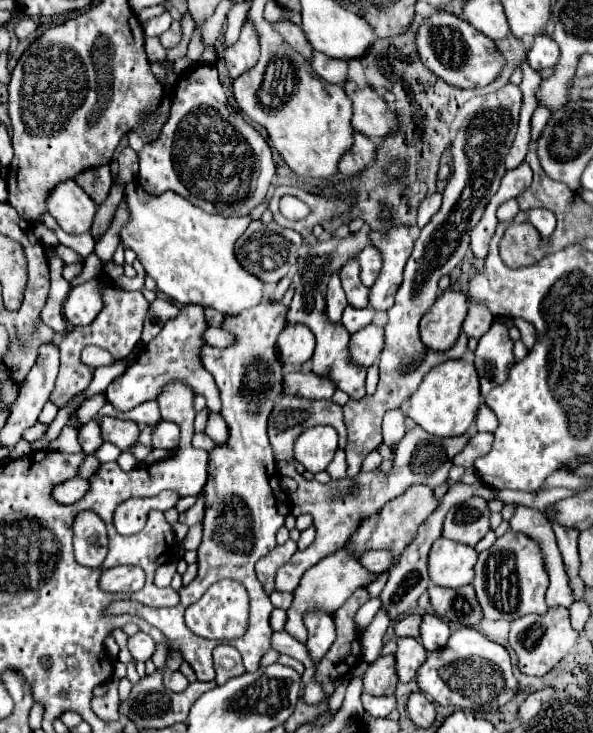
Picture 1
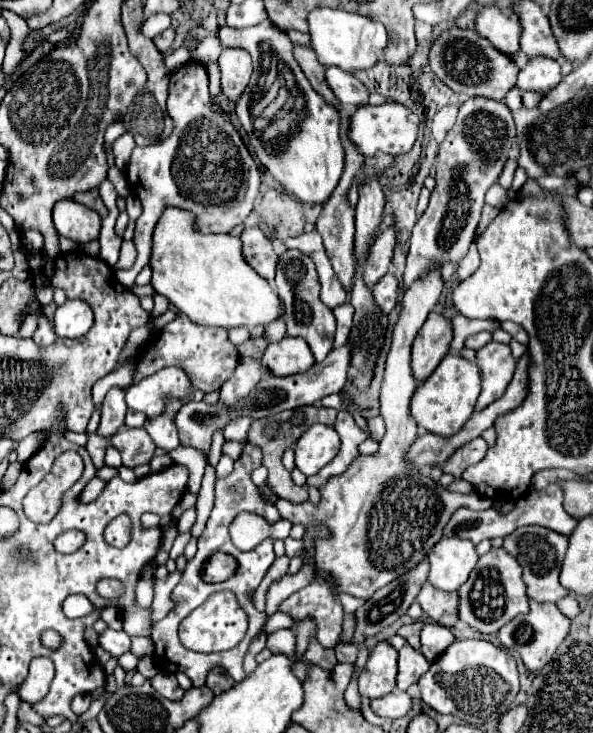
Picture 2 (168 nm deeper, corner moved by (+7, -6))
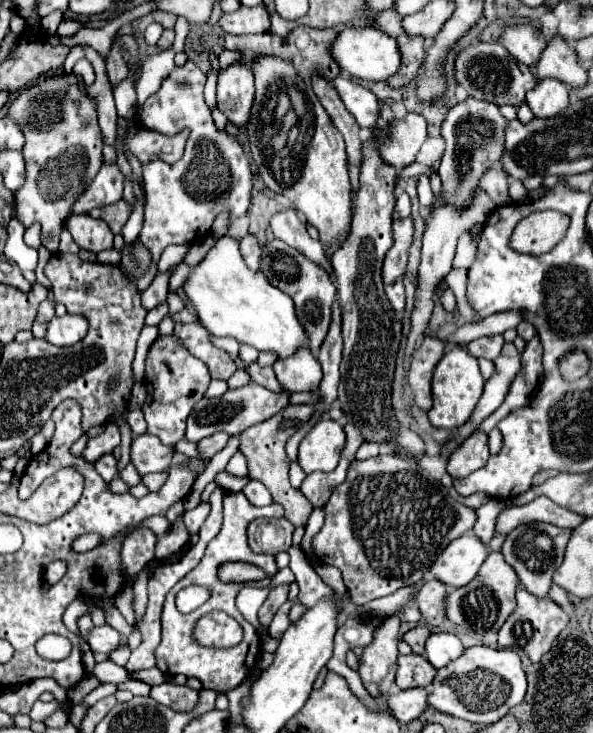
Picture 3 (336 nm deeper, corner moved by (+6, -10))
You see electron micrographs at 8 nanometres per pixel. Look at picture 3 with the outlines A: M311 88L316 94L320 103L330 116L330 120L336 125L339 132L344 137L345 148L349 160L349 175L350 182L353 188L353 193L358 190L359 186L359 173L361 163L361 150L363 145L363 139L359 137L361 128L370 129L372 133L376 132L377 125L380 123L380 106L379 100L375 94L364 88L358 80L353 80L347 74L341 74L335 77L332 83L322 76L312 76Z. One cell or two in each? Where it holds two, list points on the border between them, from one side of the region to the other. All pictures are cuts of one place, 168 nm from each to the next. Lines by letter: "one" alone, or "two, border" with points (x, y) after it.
A: two, border (331, 83), (346, 110), (361, 127)

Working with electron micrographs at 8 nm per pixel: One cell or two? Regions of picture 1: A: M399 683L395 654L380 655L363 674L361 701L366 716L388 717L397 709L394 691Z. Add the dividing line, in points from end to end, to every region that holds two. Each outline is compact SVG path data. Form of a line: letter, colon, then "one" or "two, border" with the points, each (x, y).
A: two, border (363, 693), (378, 695), (393, 695)

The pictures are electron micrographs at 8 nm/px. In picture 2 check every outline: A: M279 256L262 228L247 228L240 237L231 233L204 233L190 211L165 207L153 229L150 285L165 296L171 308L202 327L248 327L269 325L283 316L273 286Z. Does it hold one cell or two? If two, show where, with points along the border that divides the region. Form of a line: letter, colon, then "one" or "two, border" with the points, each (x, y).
A: two, border (240, 237), (241, 256), (243, 259), (272, 284)

